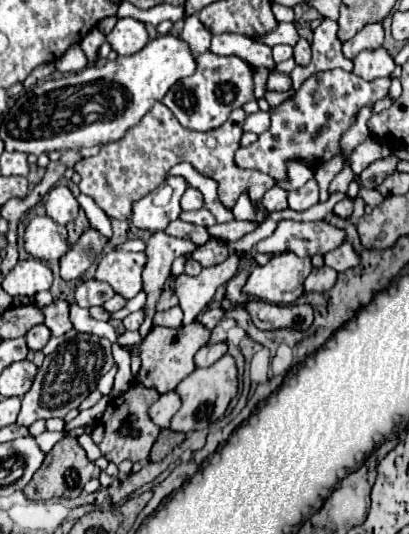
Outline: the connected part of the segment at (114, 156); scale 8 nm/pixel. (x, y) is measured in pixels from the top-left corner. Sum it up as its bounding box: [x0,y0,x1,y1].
[74,102,276,220]

